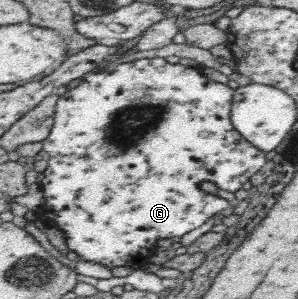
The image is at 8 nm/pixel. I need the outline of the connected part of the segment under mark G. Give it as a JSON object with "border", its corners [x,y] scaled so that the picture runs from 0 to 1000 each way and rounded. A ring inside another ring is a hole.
{"border":[[[483,194],[436,211],[379,217],[336,244],[305,241],[282,254],[282,274],[228,298],[198,328],[185,361],[185,415],[164,455],[144,468],[141,502],[161,515],[164,538],[134,635],[148,649],[151,682],[121,712],[141,736],[185,736],[188,753],[218,783],[228,829],[262,849],[265,866],[312,870],[359,886],[369,903],[383,890],[433,890],[443,900],[473,900],[513,849],[517,823],[534,803],[560,803],[581,789],[614,789],[654,763],[688,749],[708,722],[755,702],[768,672],[674,635],[674,609],[715,609],[762,642],[795,642],[822,629],[836,595],[876,569],[889,548],[889,512],[836,482],[785,428],[772,398],[775,351],[782,348],[785,298],[762,278],[735,278],[688,258],[674,231],[624,224],[614,214],[577,214],[550,194]]]}

